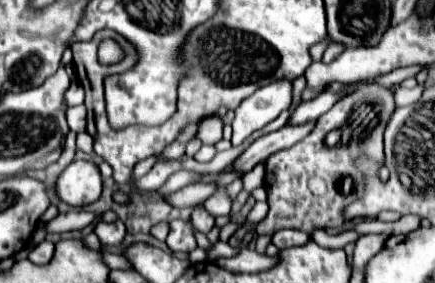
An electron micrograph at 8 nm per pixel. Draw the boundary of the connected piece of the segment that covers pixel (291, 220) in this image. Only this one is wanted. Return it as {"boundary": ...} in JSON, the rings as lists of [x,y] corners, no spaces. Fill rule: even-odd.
{"boundary":[[[365,86],[345,98],[341,98],[327,114],[323,114],[317,122],[315,122],[315,128],[311,130],[311,134],[307,134],[307,138],[299,140],[297,144],[293,144],[291,148],[285,148],[285,150],[279,150],[275,154],[271,154],[271,158],[267,158],[265,162],[265,190],[267,190],[267,204],[269,204],[269,214],[265,216],[265,220],[261,220],[257,224],[257,234],[259,236],[265,236],[265,234],[275,234],[277,230],[283,230],[283,228],[295,228],[295,230],[307,230],[307,234],[313,234],[313,230],[317,228],[337,228],[343,224],[343,218],[341,218],[341,210],[351,204],[355,200],[355,196],[359,198],[363,194],[363,178],[359,174],[359,170],[353,166],[353,158],[359,150],[367,150],[367,152],[373,152],[375,154],[375,160],[383,160],[383,128],[391,116],[391,112],[395,110],[395,102],[393,102],[393,92],[391,88],[379,88],[379,86]],[[361,110],[367,110],[367,116],[369,116],[369,122],[367,124],[359,124],[357,128],[361,130],[359,132],[359,138],[355,136],[355,132],[351,132],[349,136],[349,144],[347,146],[333,146],[329,148],[325,144],[325,136],[333,130],[341,130],[343,126],[349,124],[349,118]]]}

